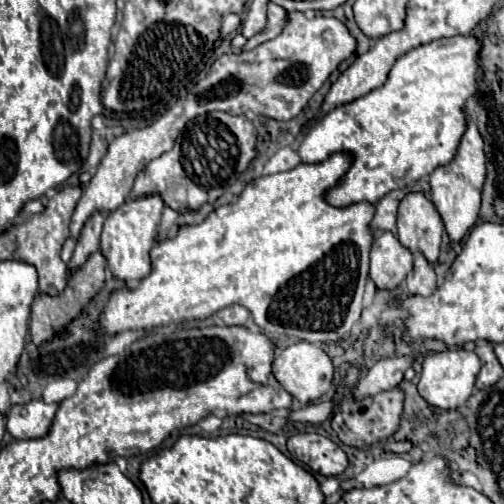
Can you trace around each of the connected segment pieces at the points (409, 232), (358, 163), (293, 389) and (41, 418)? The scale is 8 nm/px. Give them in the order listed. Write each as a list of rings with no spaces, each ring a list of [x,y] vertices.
[[[423,192],[407,194],[399,204],[397,238],[411,252],[421,252],[429,264],[437,262],[443,222]]]
[[[475,36],[439,38],[429,44],[417,46],[395,62],[387,82],[381,88],[375,88],[363,98],[335,108],[307,132],[299,146],[299,156],[303,162],[321,162],[335,152],[349,152],[353,156],[351,168],[341,178],[339,186],[325,194],[329,204],[339,208],[363,200],[375,204],[387,192],[405,188],[407,184],[429,176],[437,166],[445,166],[455,158],[459,140],[469,120],[465,112],[467,100],[479,92],[479,82],[483,80],[483,68],[479,66],[479,50],[481,40]]]
[[[297,342],[293,346],[283,348],[277,352],[275,362],[273,362],[273,376],[275,380],[301,404],[309,404],[313,400],[319,400],[329,388],[333,380],[333,364],[331,358],[321,350],[321,346],[311,344],[311,342]]]
[[[31,400],[27,404],[13,406],[7,414],[7,432],[15,440],[29,440],[29,438],[43,438],[53,422],[57,412],[57,404],[47,404],[43,400]]]

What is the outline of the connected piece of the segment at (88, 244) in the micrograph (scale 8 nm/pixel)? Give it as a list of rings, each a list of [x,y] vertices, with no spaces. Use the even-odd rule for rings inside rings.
[[[101,212],[93,214],[93,216],[89,218],[89,222],[85,224],[85,228],[83,228],[83,232],[81,232],[81,236],[79,236],[79,242],[77,242],[77,248],[75,248],[75,252],[73,252],[73,258],[71,258],[69,264],[67,264],[67,274],[71,274],[71,272],[75,272],[77,268],[81,268],[81,266],[87,262],[87,258],[89,258],[93,252],[99,250],[99,234],[101,234],[103,220],[105,220],[105,216],[103,216]]]

